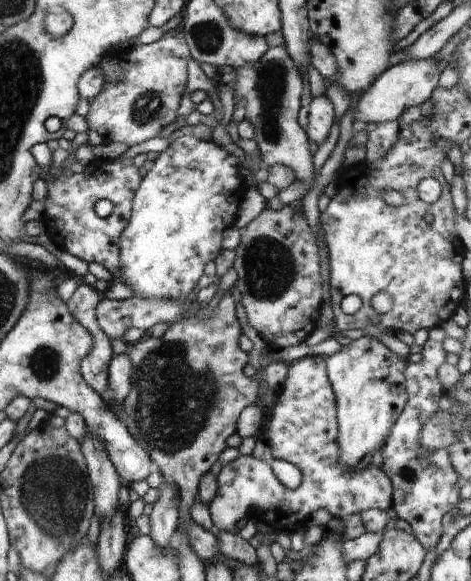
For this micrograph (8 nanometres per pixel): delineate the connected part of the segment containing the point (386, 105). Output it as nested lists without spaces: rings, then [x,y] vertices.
[[[433,58],[418,60],[405,60],[388,67],[372,84],[365,93],[360,95],[356,107],[357,126],[363,123],[381,123],[387,120],[396,120],[399,115],[410,107],[418,106],[427,101],[433,90],[438,85],[440,71]]]

